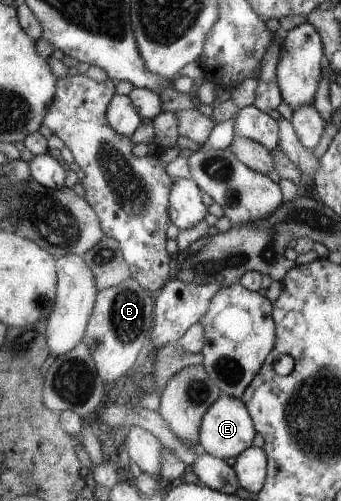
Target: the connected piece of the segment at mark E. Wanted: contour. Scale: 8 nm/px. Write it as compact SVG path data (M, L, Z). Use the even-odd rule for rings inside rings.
M221 394L217 400L207 409L199 425L198 444L201 451L213 457L226 460L227 457L235 457L244 449L249 448L251 439L256 431L253 431L253 419L249 410L239 397Z

